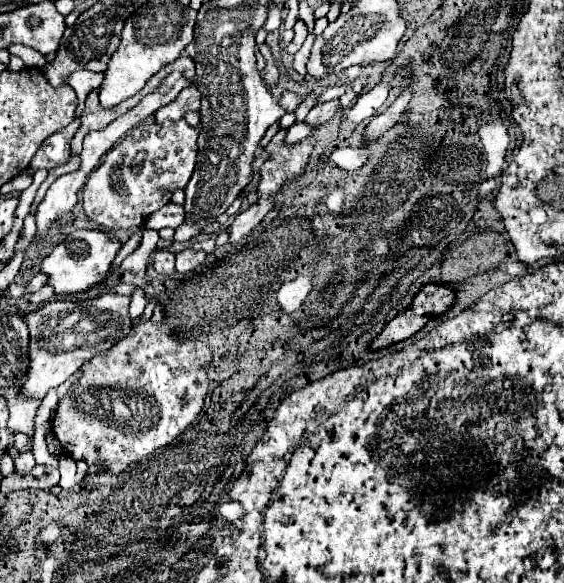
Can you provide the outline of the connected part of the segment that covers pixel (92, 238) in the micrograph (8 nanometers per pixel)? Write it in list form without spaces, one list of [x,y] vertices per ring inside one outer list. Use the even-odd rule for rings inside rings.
[[[77,229],[71,235],[67,235],[65,241],[61,241],[51,251],[51,255],[47,255],[43,259],[41,271],[47,275],[47,285],[53,287],[55,295],[83,293],[83,291],[89,291],[91,287],[95,287],[97,283],[101,283],[103,279],[109,277],[111,265],[115,261],[115,255],[119,253],[119,249],[121,249],[121,241],[111,239],[103,231]]]

